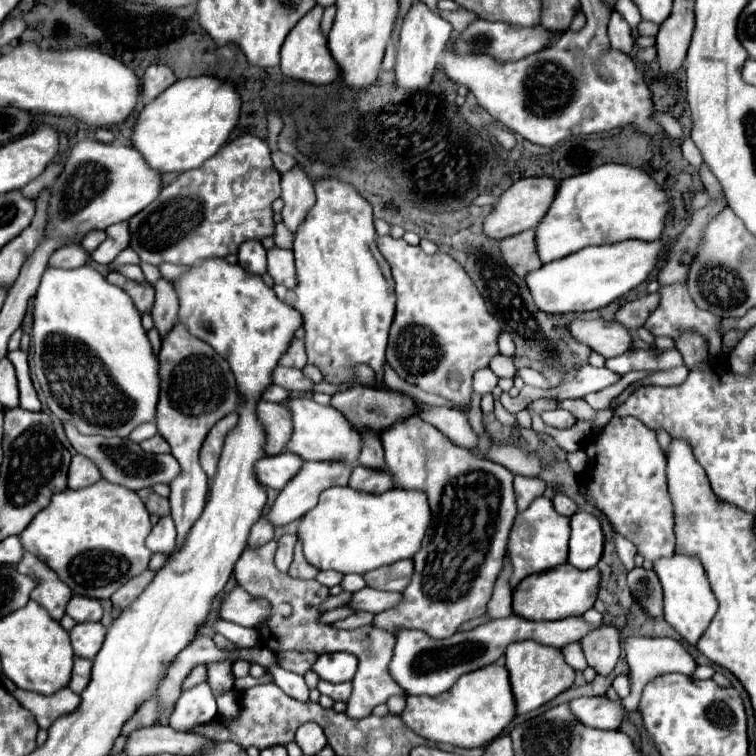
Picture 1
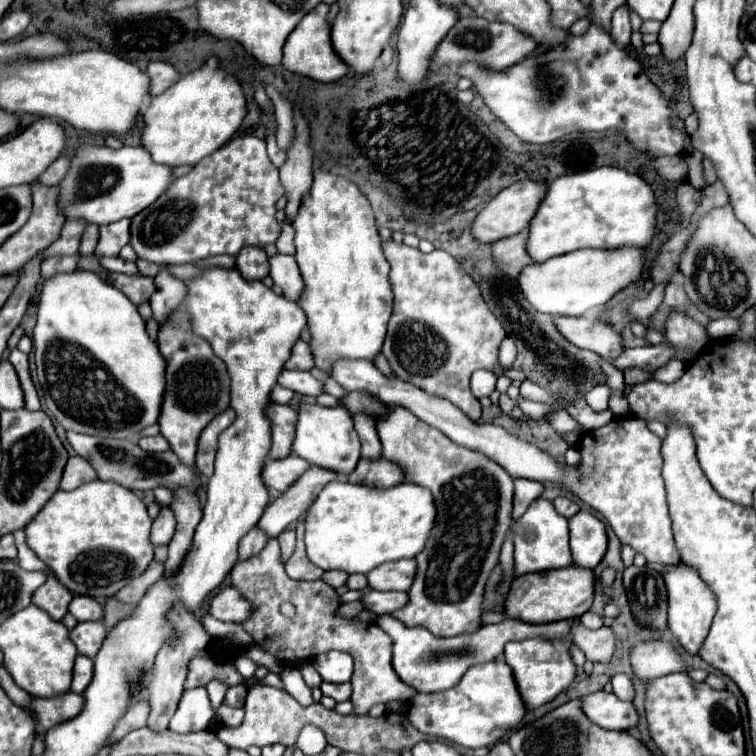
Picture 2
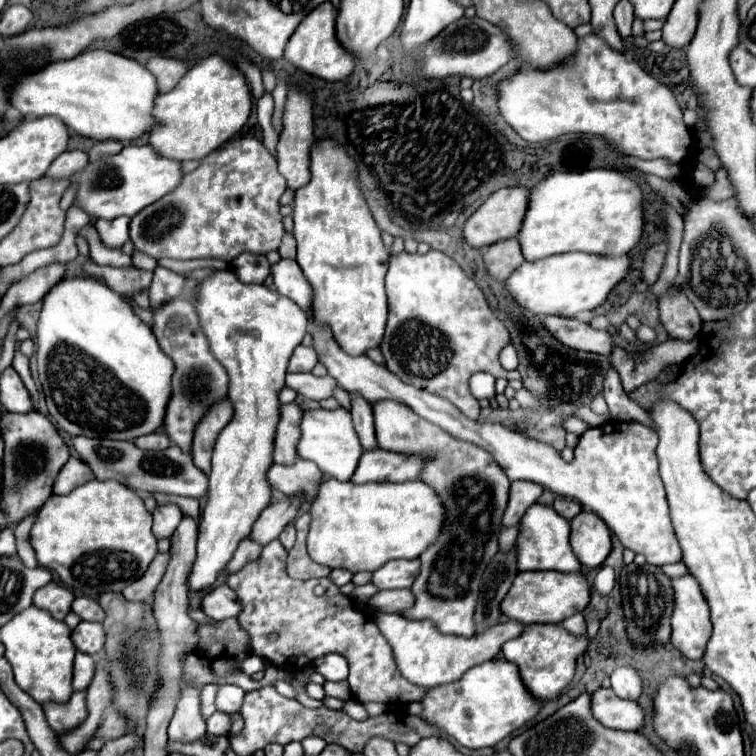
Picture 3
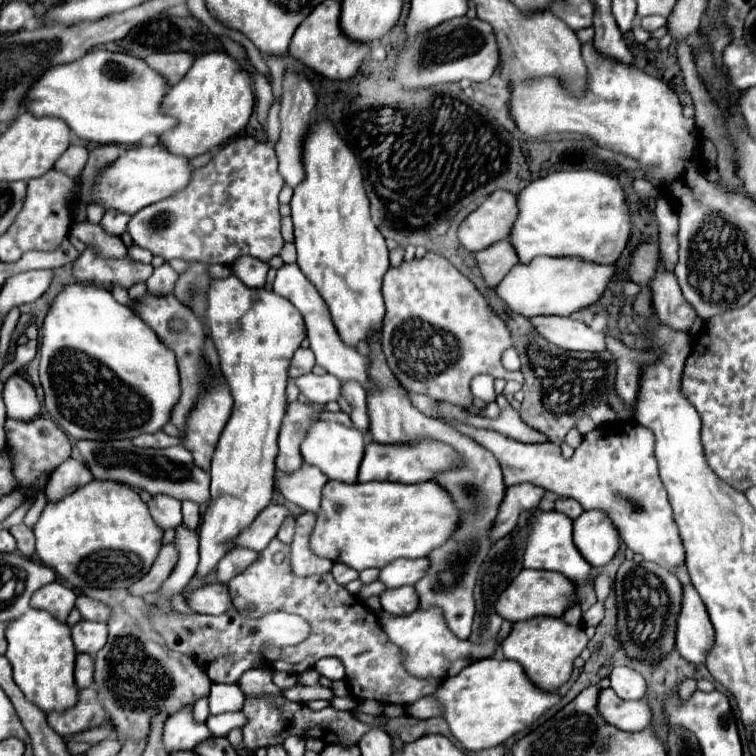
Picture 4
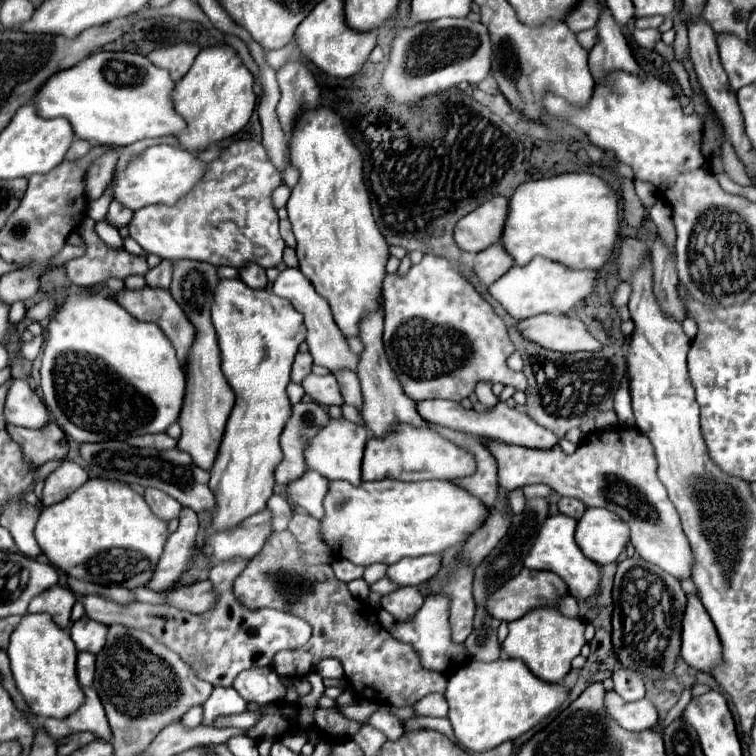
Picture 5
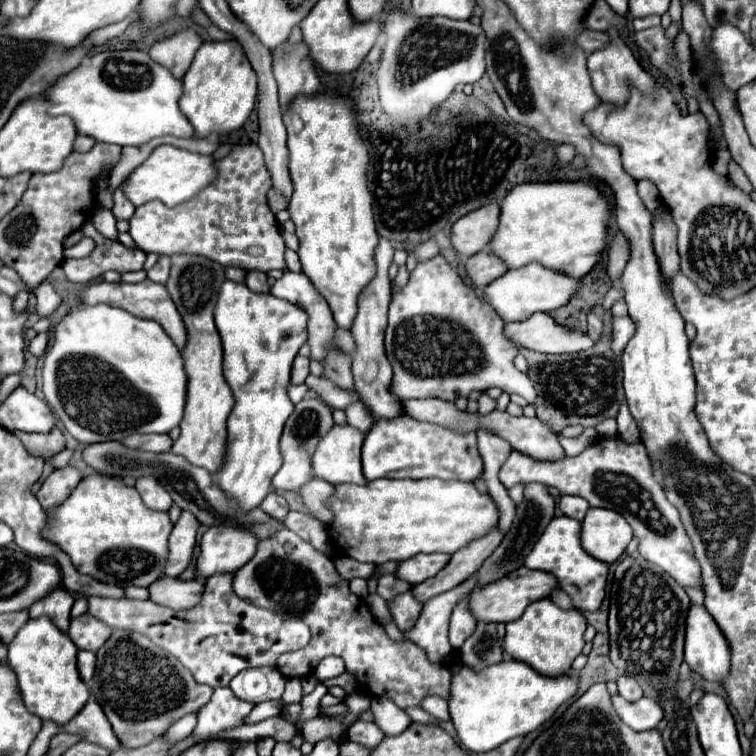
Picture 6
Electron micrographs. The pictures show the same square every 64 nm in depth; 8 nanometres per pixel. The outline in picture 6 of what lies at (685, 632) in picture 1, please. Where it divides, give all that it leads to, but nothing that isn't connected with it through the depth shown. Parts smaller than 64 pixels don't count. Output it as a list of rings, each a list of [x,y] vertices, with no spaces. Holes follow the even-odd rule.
[[[692,604],[688,610],[684,662],[712,682],[722,682],[730,670],[728,642],[704,606]]]

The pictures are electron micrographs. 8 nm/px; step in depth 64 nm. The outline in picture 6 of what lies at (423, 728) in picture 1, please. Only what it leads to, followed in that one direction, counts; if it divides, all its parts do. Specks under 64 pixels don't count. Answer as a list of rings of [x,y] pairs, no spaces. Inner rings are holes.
[[[504,660],[480,672],[462,666],[452,676],[452,690],[448,700],[450,720],[466,750],[488,752],[510,738],[534,732],[548,718],[552,718],[562,702],[576,694],[576,688],[576,678],[548,678],[518,660]]]

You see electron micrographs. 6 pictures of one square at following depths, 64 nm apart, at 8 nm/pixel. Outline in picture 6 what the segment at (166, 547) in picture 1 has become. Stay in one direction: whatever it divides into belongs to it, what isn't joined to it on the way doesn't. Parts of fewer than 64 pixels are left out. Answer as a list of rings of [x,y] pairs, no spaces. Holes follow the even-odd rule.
[[[140,478],[140,482],[136,482],[136,490],[140,492],[144,504],[152,510],[170,512],[170,508],[174,506],[172,496],[154,478]]]

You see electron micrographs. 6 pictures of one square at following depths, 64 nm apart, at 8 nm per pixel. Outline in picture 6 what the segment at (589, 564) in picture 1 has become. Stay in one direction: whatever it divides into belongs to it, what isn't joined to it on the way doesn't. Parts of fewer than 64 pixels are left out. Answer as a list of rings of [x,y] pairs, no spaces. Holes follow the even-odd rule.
[[[590,508],[582,520],[580,544],[596,560],[614,564],[632,540],[632,528],[624,516],[606,508]]]

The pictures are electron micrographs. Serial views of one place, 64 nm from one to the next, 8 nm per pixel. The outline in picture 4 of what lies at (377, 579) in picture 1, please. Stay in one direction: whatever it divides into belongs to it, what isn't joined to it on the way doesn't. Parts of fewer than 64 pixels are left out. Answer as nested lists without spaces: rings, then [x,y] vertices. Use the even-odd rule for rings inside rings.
[[[416,558],[416,560],[394,560],[388,566],[380,570],[378,580],[386,588],[400,588],[400,586],[412,586],[416,584],[422,576],[424,570],[428,568],[426,558]]]

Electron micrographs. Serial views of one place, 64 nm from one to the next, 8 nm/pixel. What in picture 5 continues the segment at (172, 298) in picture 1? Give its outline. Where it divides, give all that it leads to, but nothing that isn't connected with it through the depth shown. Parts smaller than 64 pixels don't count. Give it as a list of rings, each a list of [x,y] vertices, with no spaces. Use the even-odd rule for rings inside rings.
[[[162,260],[156,268],[152,268],[146,274],[146,284],[150,288],[164,288],[164,290],[168,290],[170,282],[172,282],[172,262],[168,262],[168,260]]]

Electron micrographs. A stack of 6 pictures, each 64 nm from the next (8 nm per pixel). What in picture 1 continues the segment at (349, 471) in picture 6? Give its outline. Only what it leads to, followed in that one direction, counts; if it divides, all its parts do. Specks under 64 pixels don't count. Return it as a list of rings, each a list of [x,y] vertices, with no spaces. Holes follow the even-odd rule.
[[[292,398],[286,402],[286,408],[292,416],[292,436],[288,440],[288,450],[298,454],[304,460],[344,460],[356,464],[360,454],[362,438],[340,418],[338,410],[332,410],[332,406],[316,404],[310,398]]]

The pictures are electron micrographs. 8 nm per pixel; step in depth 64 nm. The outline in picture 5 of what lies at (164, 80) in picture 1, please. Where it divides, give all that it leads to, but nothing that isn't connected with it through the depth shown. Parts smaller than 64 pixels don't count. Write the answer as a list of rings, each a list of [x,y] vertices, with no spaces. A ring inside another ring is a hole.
[[[174,44],[174,46],[164,46],[160,50],[150,52],[148,60],[154,66],[168,70],[172,80],[178,82],[186,74],[186,70],[192,66],[198,52],[200,48],[196,44]]]

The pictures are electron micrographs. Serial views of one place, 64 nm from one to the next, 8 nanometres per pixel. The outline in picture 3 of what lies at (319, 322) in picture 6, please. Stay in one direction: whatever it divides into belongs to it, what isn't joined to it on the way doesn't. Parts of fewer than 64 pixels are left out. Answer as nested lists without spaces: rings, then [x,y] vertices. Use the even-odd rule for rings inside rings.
[[[282,258],[280,262],[272,264],[272,276],[274,276],[276,290],[282,296],[294,300],[302,310],[306,312],[310,310],[308,306],[312,304],[312,288],[294,260]],[[316,322],[312,324],[314,348],[318,352],[318,358],[328,368],[328,374],[338,382],[340,388],[356,392],[364,396],[368,402],[404,402],[418,416],[440,426],[450,436],[490,452],[498,466],[506,472],[510,482],[530,480],[558,492],[560,496],[578,500],[584,508],[590,508],[592,512],[600,514],[600,518],[604,518],[604,522],[618,536],[618,540],[636,554],[644,554],[650,564],[662,566],[666,562],[682,560],[680,546],[676,542],[676,534],[668,516],[666,492],[658,474],[658,434],[654,430],[646,428],[640,422],[610,420],[604,426],[586,430],[578,442],[578,448],[574,450],[576,458],[572,462],[564,462],[562,456],[556,454],[556,450],[552,450],[550,446],[544,446],[542,442],[532,442],[532,438],[512,432],[502,424],[474,422],[466,418],[452,402],[434,396],[426,390],[418,390],[410,384],[404,384],[386,366],[372,362],[368,356],[344,354],[344,350],[340,350],[340,346],[336,346],[336,342],[332,340],[328,328]]]

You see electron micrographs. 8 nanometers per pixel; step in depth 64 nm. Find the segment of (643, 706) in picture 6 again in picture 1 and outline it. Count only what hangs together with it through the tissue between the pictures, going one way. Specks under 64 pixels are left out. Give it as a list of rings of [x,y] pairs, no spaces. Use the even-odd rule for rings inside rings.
[[[578,698],[568,702],[570,712],[578,722],[590,728],[600,728],[600,730],[614,730],[624,722],[626,708],[622,702],[614,702],[608,698]]]

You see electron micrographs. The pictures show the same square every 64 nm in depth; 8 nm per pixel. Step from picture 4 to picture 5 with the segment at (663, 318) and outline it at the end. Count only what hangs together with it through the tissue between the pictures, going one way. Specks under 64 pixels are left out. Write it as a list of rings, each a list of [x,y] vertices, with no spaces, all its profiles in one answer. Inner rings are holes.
[[[656,238],[656,242],[652,244],[652,266],[654,266],[654,294],[660,308],[670,318],[676,318],[676,322],[684,322],[688,318],[688,310],[678,294],[676,260],[660,238]]]

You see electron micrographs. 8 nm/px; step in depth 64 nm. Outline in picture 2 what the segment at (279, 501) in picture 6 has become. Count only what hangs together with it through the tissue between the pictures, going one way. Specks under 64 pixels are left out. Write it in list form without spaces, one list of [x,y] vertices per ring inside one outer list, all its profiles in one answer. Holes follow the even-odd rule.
[[[292,528],[284,530],[284,532],[278,536],[278,542],[280,542],[280,560],[286,562],[286,560],[292,556],[292,552],[294,552],[294,542],[296,542],[294,530],[292,530]]]

